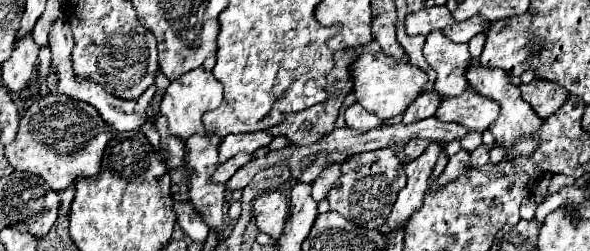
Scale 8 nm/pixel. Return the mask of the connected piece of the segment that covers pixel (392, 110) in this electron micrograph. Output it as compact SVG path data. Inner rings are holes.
M363 52L353 60L349 66L349 74L353 78L353 90L357 102L377 114L381 120L389 120L401 112L407 110L407 106L423 92L423 86L427 84L427 74L409 64L407 60L393 60L391 56L383 52Z

